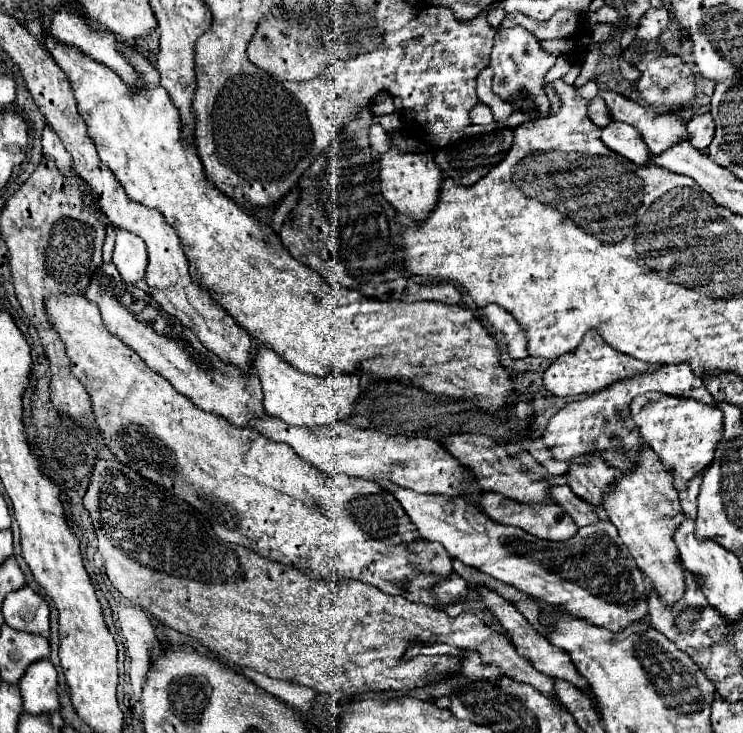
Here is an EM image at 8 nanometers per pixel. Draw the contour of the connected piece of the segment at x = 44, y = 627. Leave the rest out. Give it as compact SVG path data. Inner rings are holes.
M30 587L8 593L2 605L2 615L6 625L12 629L42 637L50 635L50 609Z

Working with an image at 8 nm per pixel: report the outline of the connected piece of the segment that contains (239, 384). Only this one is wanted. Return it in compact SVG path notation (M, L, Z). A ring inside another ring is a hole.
M102 263L96 269L84 295L100 307L106 329L120 337L152 371L166 377L172 387L186 395L196 407L208 413L212 411L236 427L252 427L250 421L254 421L254 417L266 417L258 377L242 377L242 371L234 369L234 365L222 365L222 361L218 361L218 357L214 357L214 353L210 353L210 349L206 349L202 341L190 333L190 329L182 327L174 315L164 315L156 301L152 305L152 297L148 293L122 283L114 263Z

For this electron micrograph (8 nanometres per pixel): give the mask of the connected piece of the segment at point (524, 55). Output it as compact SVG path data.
M512 27L512 29L498 29L494 47L492 47L492 61L490 67L494 69L494 85L492 91L502 99L512 103L514 107L522 107L526 103L526 93L538 101L538 111L546 113L550 107L550 101L544 93L544 77L548 69L556 63L556 55L550 55L542 43L530 35L524 27Z

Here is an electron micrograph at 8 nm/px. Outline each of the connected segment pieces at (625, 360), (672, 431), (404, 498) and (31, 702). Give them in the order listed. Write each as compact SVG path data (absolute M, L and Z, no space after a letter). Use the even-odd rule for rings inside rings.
M588 331L582 339L582 343L578 345L576 351L572 353L564 353L562 357L558 357L546 371L544 371L544 387L558 395L558 397L566 397L566 395L582 395L582 393L594 393L594 391L602 391L604 387L610 387L612 383L620 381L620 379L628 379L634 375L644 373L646 369L650 369L652 365L640 363L638 359L626 355L626 353L618 353L616 349L612 349L606 341L602 341L602 337L596 331Z
M644 393L630 403L630 415L640 437L658 453L660 463L674 477L674 487L684 489L688 479L700 473L714 459L714 447L722 439L722 411L716 405L694 399L678 399L662 393Z
M392 481L376 483L402 503L422 539L442 543L450 557L464 565L476 567L498 581L514 585L532 597L558 605L568 613L610 631L622 631L626 625L646 617L648 587L640 569L636 571L634 557L630 557L630 551L622 545L616 527L606 519L580 527L568 541L544 541L518 527L494 523L464 497L420 495L398 487ZM450 499L456 507L452 513L444 513L444 505Z
M42 659L30 665L30 669L24 673L18 685L22 691L26 713L42 715L42 713L54 713L60 709L58 693L56 693L56 687L58 687L56 669L50 663L50 659Z

